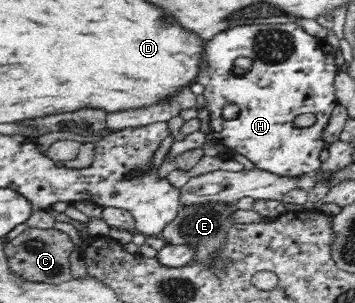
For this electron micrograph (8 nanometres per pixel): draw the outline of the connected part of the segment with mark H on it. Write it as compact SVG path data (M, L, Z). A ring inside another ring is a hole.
M296 22L251 23L235 25L215 35L205 47L205 65L198 75L198 83L203 85L202 94L209 110L210 130L215 141L226 146L229 151L240 153L255 164L256 169L273 173L284 179L297 179L319 171L320 152L324 149L321 133L337 105L335 78L338 74L335 63L337 51L326 38L317 38L305 32ZM239 57L253 60L251 69L237 77L233 63ZM227 104L236 104L240 111L236 118L223 118L222 111ZM302 113L313 113L317 123L304 128L294 126L293 120Z

